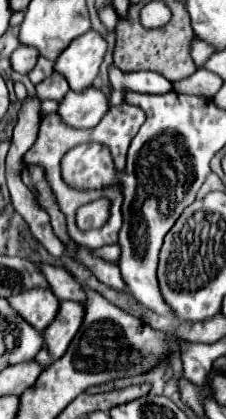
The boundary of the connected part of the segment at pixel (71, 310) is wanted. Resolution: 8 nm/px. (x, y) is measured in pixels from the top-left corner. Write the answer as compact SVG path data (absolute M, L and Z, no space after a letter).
M74 301L60 303L58 315L52 321L52 325L46 329L46 335L44 335L44 343L54 359L58 359L66 353L70 341L74 339L74 335L78 333L80 325L82 325L82 315L84 315L82 303L74 303Z

